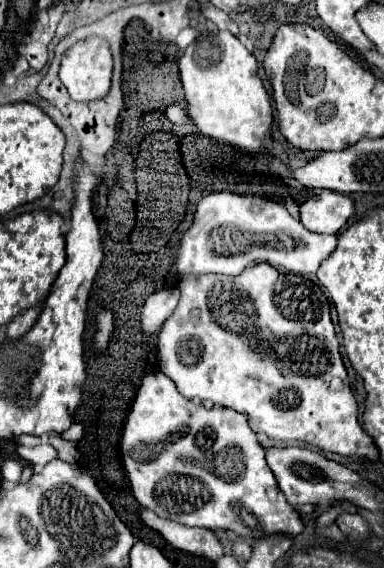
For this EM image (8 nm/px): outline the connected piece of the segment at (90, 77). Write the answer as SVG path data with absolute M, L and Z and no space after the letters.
M89 36L85 40L75 42L61 56L59 80L63 82L63 86L67 88L67 92L73 100L91 102L91 100L103 100L109 94L111 72L113 72L113 58L111 58L109 42L105 38L99 38L99 36Z

